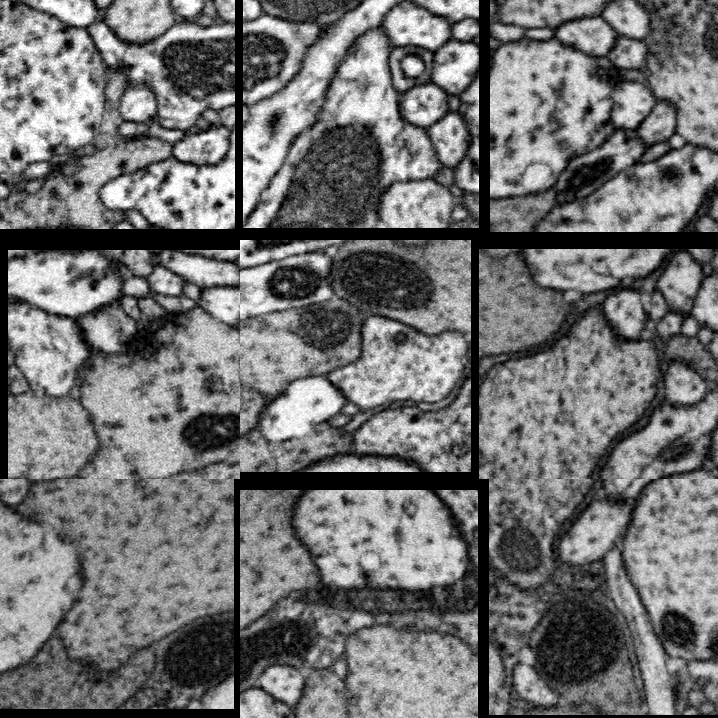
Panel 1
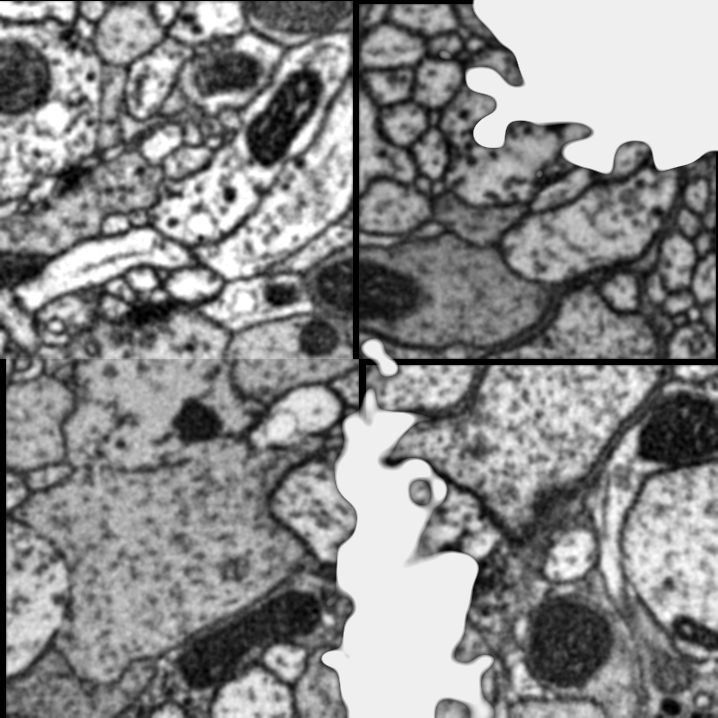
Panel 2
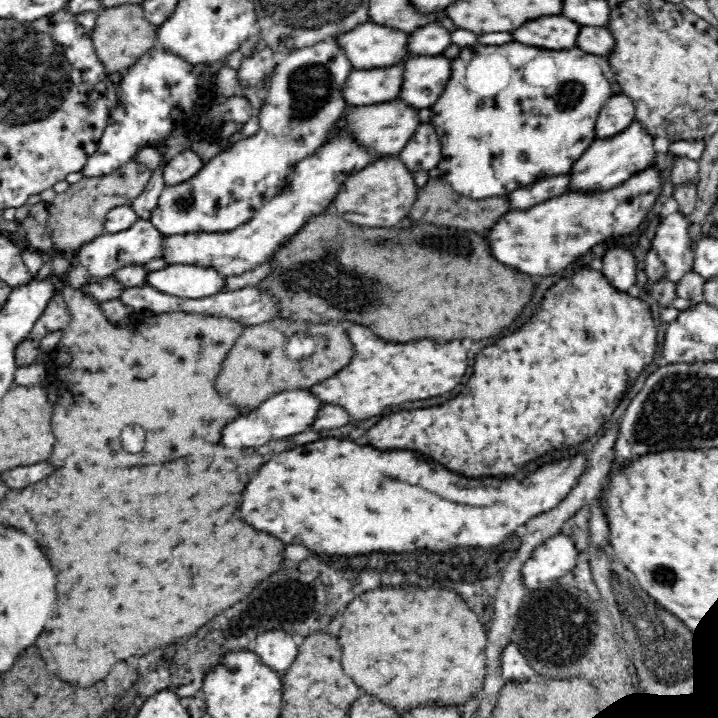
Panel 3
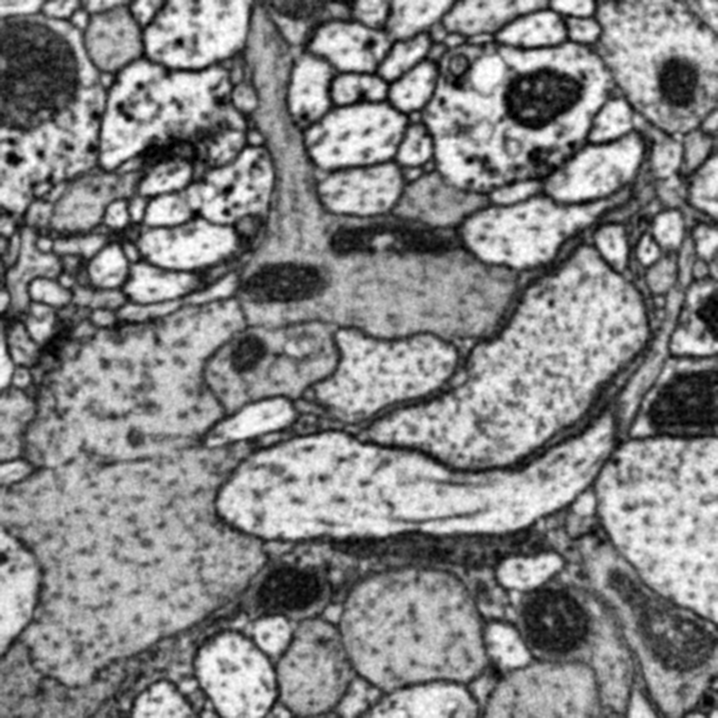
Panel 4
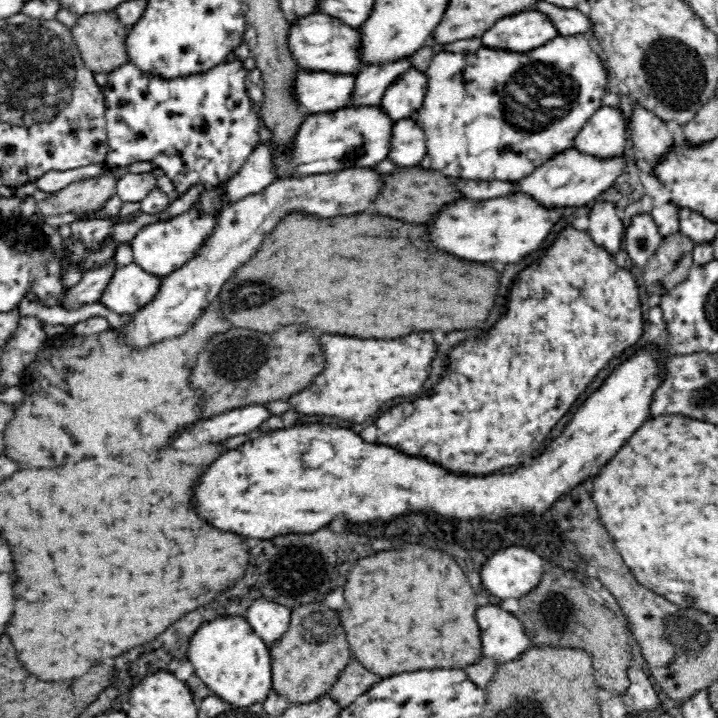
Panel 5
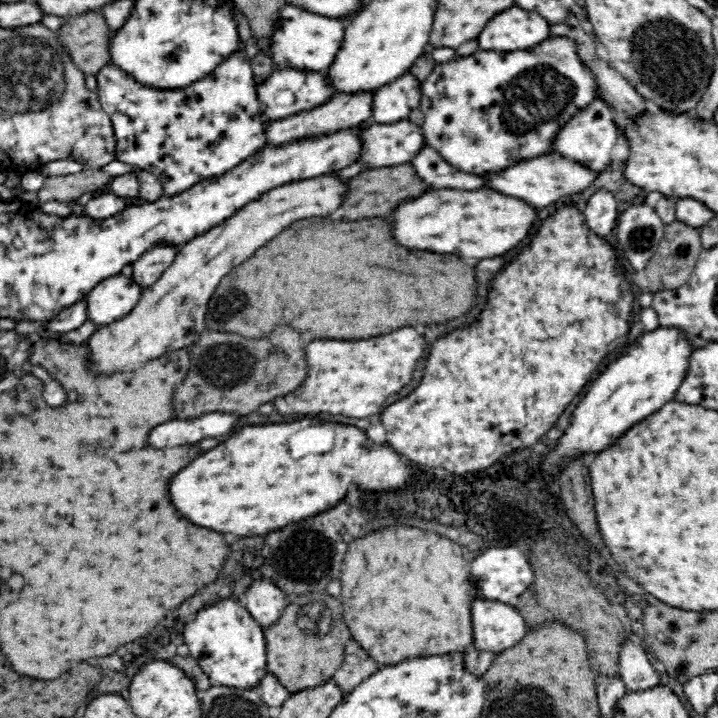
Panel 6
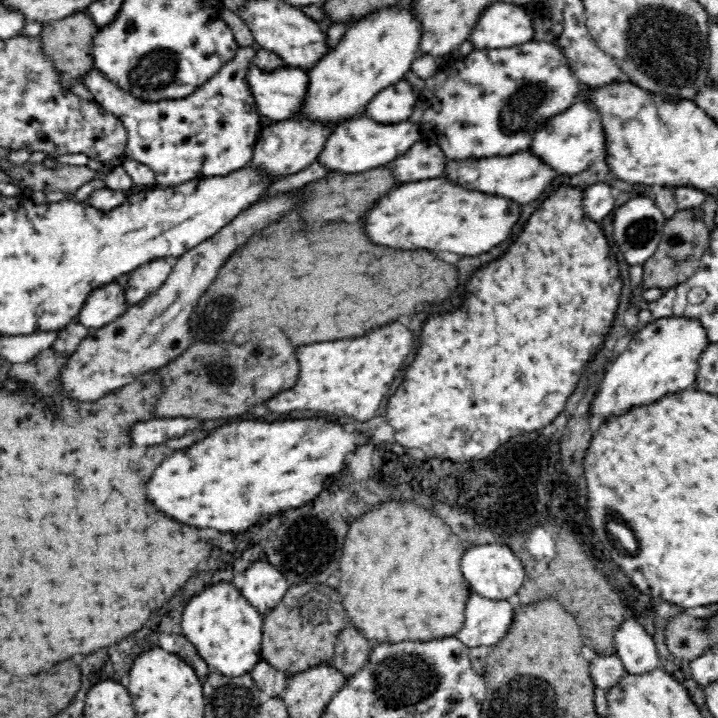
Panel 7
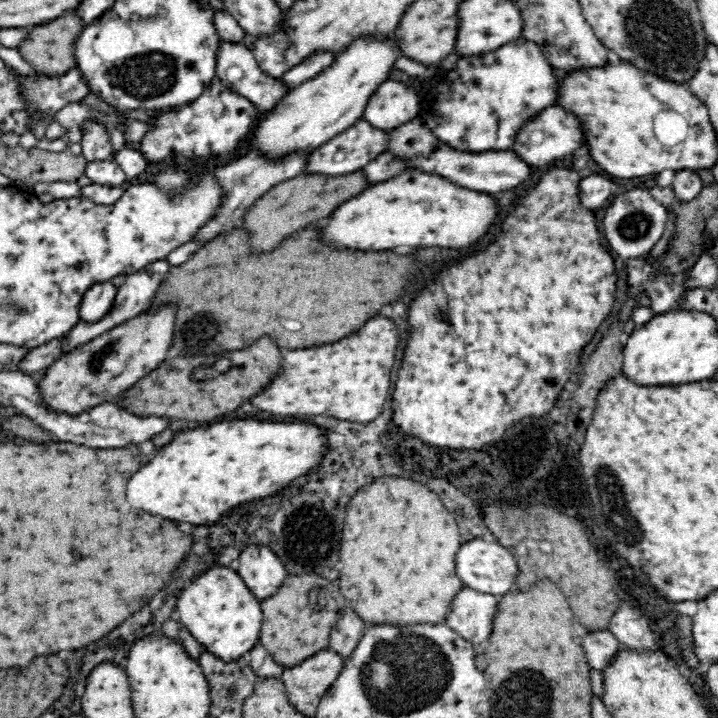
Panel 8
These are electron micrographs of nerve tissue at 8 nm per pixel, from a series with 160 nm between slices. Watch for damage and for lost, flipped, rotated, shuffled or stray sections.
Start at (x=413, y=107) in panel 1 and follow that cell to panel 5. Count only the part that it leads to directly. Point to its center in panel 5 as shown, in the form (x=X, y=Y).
(x=353, y=138)

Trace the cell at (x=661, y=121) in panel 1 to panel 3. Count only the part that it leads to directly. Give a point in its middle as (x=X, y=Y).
(x=608, y=162)

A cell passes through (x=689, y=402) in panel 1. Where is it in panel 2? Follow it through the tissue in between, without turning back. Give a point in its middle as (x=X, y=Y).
(x=692, y=351)

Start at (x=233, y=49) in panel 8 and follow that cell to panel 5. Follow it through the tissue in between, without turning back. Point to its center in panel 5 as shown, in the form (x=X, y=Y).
(x=317, y=92)

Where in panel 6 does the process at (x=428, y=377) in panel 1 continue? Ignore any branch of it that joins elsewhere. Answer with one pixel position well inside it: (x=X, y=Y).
(x=352, y=379)

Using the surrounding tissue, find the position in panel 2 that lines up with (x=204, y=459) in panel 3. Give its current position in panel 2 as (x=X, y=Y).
(x=210, y=458)

